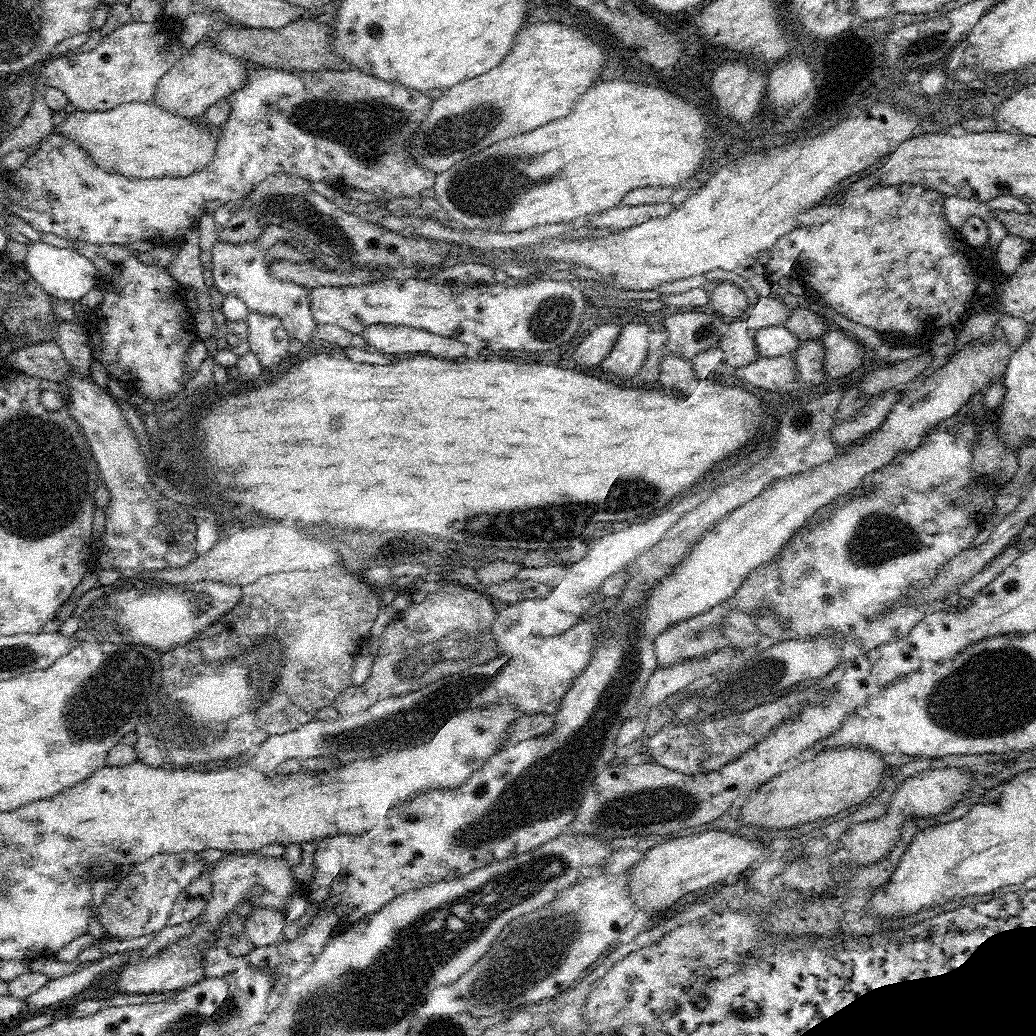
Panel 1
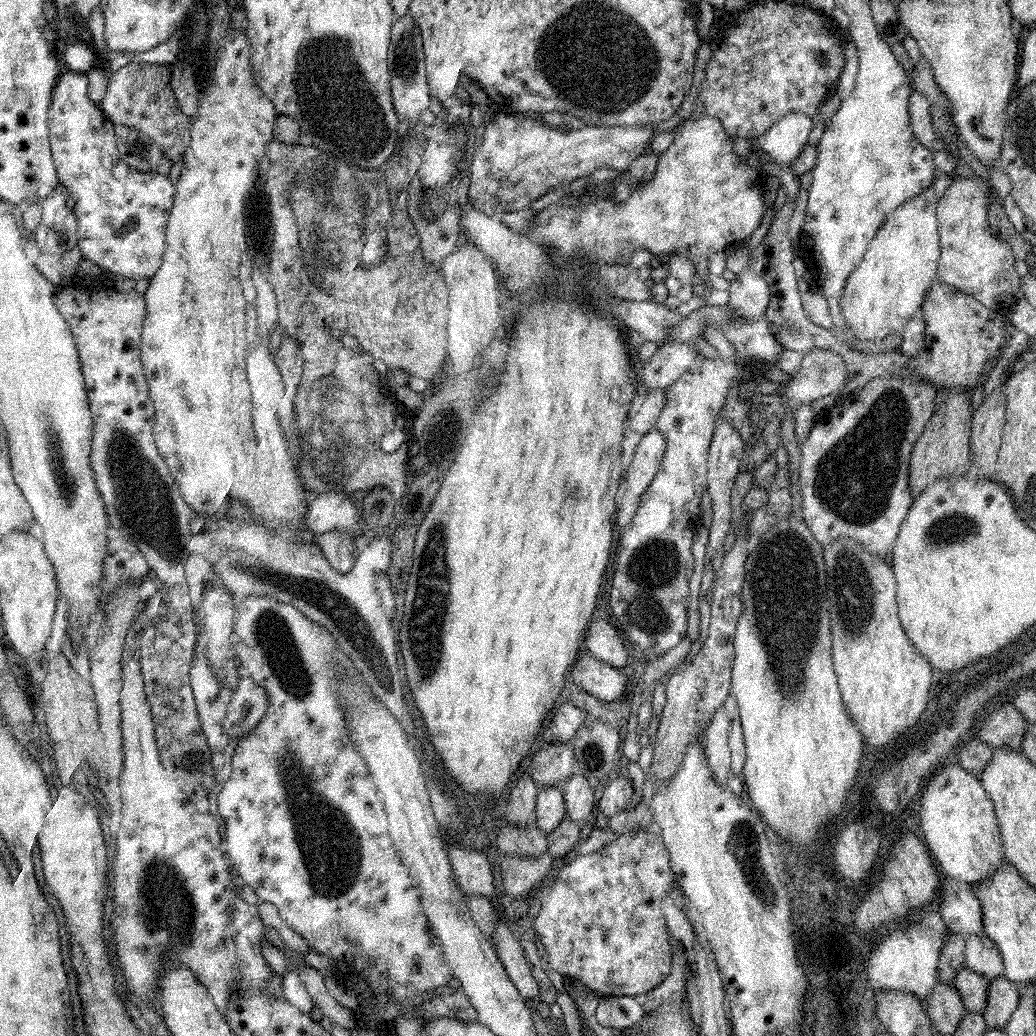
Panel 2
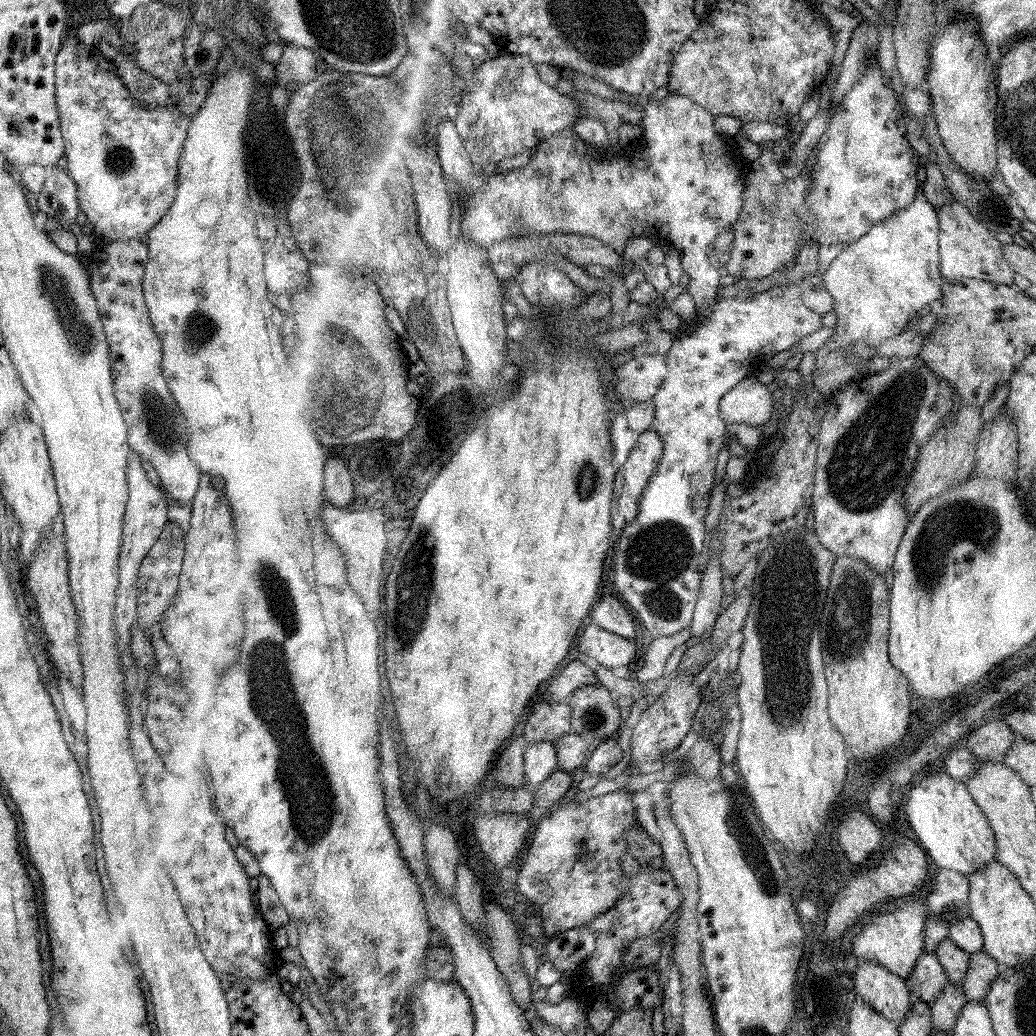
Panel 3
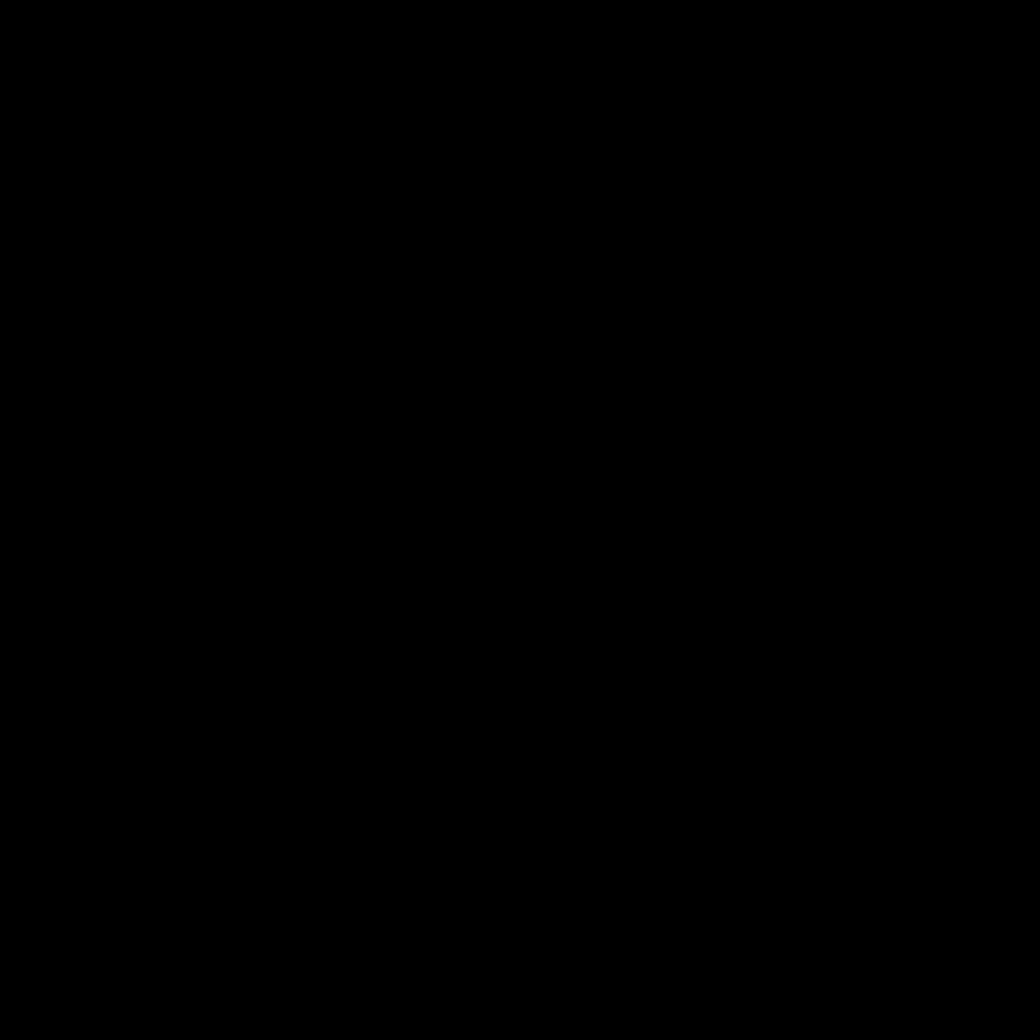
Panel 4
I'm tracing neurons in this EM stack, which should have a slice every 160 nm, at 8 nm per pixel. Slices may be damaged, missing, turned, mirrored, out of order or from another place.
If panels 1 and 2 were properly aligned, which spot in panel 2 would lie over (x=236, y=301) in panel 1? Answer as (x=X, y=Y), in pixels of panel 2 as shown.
(x=724, y=298)

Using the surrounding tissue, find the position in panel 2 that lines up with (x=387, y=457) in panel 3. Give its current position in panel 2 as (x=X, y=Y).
(x=381, y=505)

